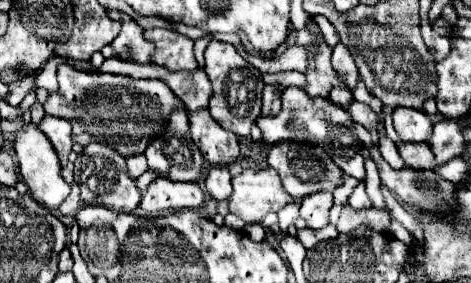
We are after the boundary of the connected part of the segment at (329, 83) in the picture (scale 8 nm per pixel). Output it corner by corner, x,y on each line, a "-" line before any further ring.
324,40
318,42
318,54
316,56
310,52
310,48
306,48
306,52
308,52
308,70
304,72
304,76
306,76
304,92
310,98
318,98
318,96
328,98
332,88
346,88
344,80
340,78
340,74
330,64
332,48

